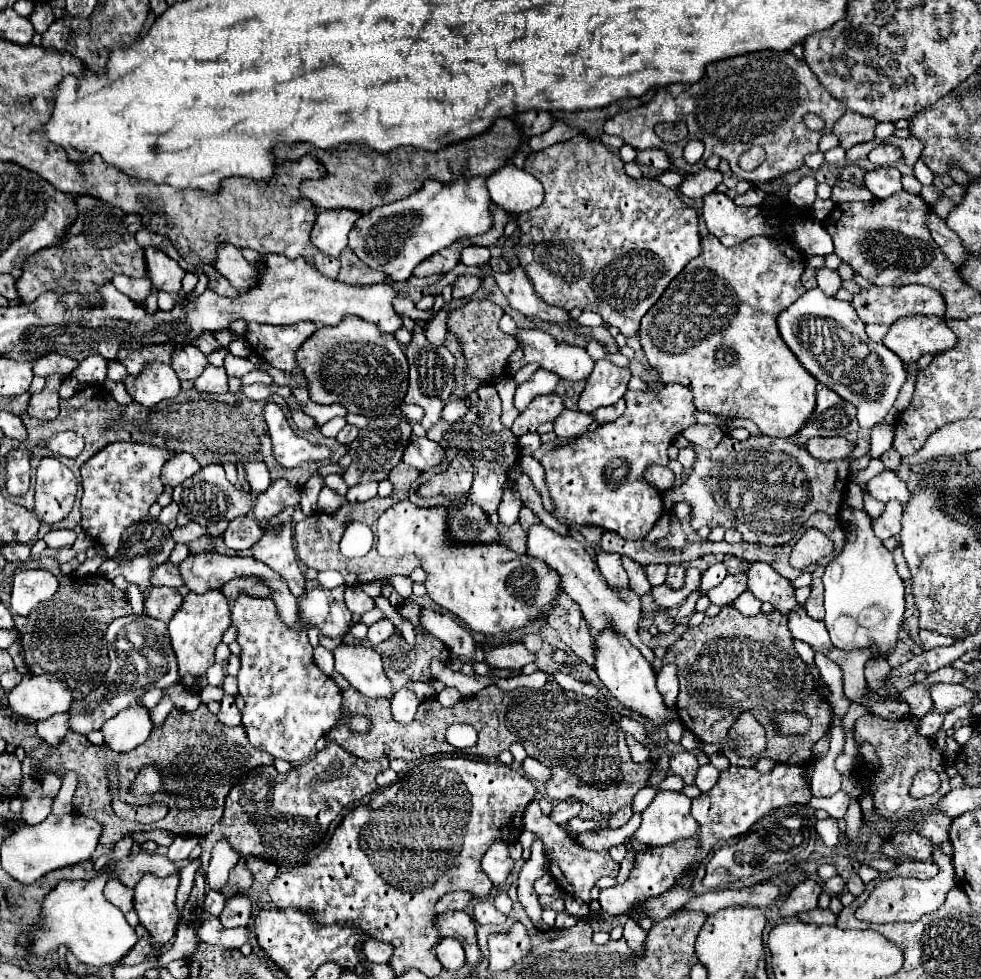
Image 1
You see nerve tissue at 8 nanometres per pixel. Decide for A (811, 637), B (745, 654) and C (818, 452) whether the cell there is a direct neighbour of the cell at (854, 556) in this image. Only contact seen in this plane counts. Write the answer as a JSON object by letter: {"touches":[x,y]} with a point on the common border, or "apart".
{"A":{"touches":[827,632]},"B":"apart","C":"apart"}

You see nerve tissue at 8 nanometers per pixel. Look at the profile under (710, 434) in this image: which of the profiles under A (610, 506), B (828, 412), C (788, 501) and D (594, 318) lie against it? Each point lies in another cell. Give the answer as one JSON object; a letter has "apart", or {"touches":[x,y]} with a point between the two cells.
{"A":{"touches":[689,426]},"B":"apart","C":{"touches":[701,446]},"D":"apart"}

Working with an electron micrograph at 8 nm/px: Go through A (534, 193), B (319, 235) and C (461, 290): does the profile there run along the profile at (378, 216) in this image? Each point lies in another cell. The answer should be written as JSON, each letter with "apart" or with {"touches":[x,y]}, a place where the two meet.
{"A":{"touches":[488,192]},"B":{"touches":[351,228]},"C":"apart"}

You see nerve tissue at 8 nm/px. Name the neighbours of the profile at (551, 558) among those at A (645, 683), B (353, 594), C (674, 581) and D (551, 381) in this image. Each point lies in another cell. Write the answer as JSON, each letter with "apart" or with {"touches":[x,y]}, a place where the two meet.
{"A":{"touches":[628,642]},"B":"apart","C":"apart","D":"apart"}

